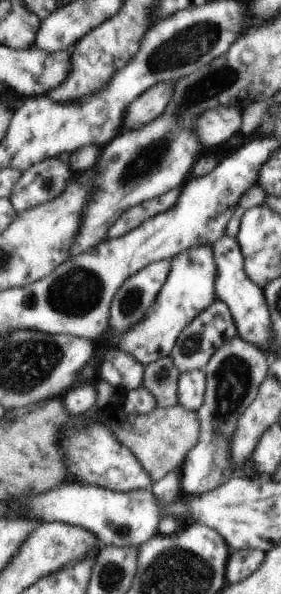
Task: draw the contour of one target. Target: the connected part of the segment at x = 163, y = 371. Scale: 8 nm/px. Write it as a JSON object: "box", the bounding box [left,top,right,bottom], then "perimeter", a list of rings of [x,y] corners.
{"box":[142,357,179,409],"perimeter":[[[162,357],[145,366],[142,385],[152,391],[156,399],[156,408],[168,409],[176,405],[176,385],[179,377],[172,357]]]}

